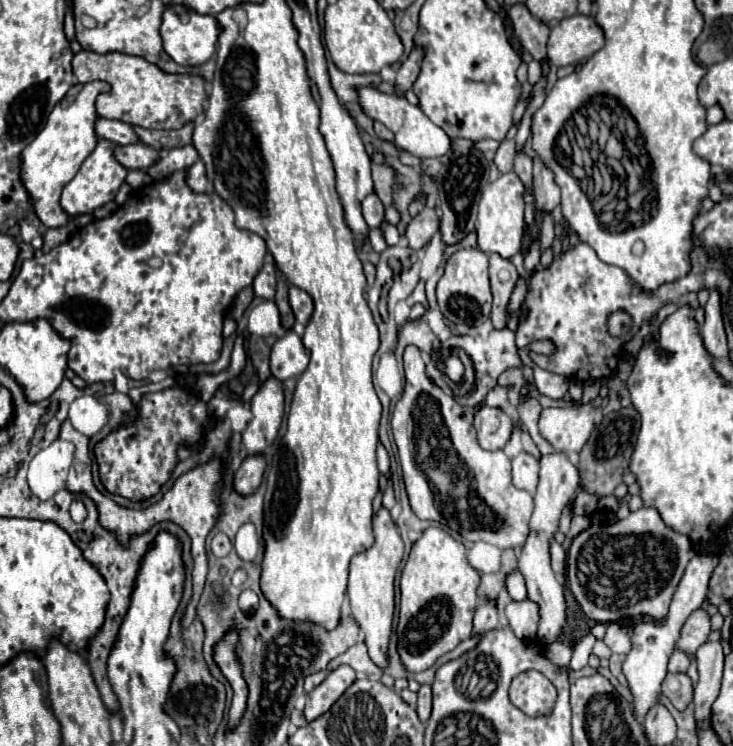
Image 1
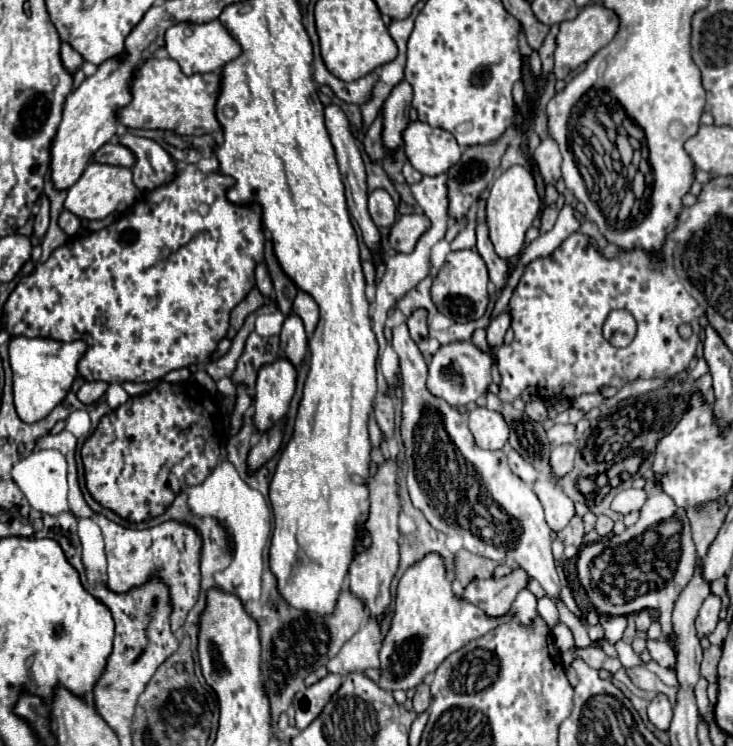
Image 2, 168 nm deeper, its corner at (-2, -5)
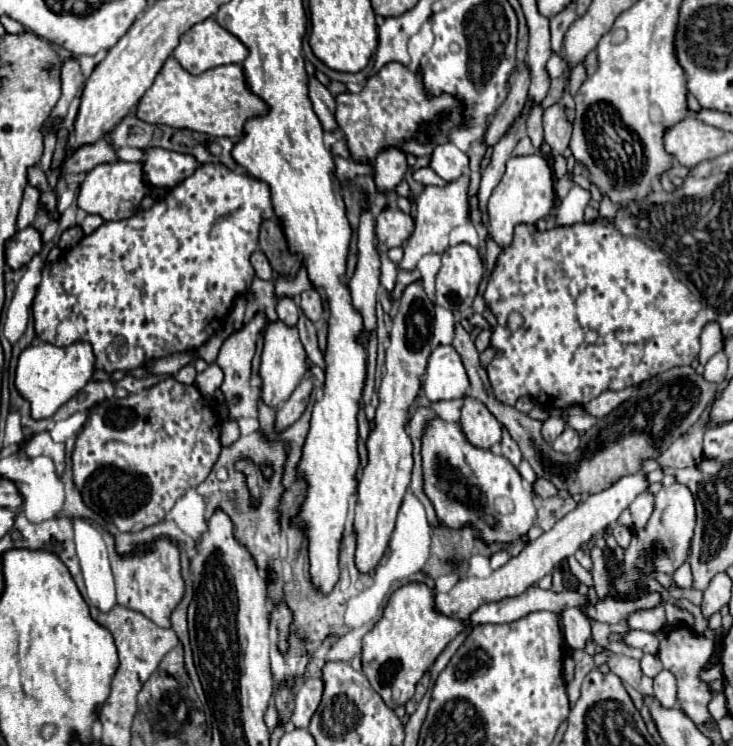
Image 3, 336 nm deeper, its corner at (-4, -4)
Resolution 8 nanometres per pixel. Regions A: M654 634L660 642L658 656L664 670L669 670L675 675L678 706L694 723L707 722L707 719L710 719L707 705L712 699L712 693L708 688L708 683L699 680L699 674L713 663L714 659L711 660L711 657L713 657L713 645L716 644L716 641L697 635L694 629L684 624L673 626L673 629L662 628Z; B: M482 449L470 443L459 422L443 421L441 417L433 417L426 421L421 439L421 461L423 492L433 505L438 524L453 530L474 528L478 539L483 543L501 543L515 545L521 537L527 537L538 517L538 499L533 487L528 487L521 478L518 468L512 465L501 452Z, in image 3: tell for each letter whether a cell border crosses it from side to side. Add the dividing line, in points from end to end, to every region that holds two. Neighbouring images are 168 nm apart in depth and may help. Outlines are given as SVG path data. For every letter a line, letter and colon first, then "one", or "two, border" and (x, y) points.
A: one
B: one

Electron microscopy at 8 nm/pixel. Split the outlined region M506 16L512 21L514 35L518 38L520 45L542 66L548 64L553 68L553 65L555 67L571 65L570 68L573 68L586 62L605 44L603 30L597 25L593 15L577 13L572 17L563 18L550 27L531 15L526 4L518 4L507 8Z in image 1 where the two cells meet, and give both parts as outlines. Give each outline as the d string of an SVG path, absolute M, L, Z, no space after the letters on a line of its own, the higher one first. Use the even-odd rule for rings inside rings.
M526 4L507 8L506 16L512 21L514 35L523 49L528 51L532 59L541 63L542 66L548 64L547 42L550 26L531 15Z
M577 13L551 25L547 42L549 67L575 67L586 62L605 44L594 16Z

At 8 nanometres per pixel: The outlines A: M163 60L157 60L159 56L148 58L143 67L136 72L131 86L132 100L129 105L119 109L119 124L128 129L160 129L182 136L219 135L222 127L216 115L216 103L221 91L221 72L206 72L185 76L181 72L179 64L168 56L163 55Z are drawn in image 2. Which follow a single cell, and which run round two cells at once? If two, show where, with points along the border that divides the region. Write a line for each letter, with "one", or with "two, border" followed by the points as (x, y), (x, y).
A: one

